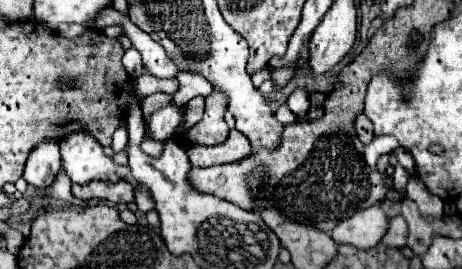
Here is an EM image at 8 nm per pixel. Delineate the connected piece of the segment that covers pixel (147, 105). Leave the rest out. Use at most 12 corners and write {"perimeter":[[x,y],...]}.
{"perimeter":[[152,94],[142,100],[144,118],[170,104],[168,94]]}

